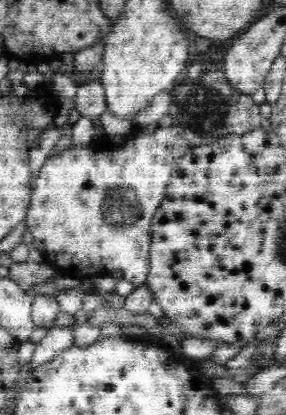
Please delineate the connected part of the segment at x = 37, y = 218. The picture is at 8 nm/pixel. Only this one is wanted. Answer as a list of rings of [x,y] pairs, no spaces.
[[[179,124],[157,128],[151,134],[145,133],[141,127],[133,126],[125,134],[101,134],[92,144],[72,145],[42,161],[31,190],[25,221],[33,239],[43,243],[44,262],[69,278],[82,280],[100,273],[111,274],[114,270],[121,270],[123,278],[135,286],[145,283],[150,271],[150,226],[155,210],[162,204],[177,160],[191,149],[187,142],[183,127]]]

